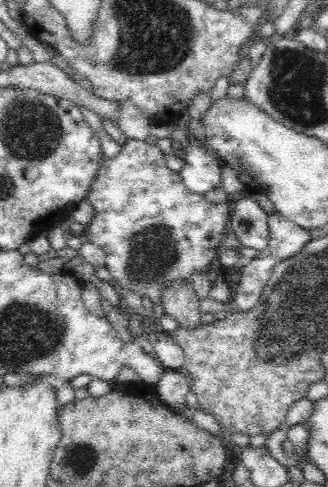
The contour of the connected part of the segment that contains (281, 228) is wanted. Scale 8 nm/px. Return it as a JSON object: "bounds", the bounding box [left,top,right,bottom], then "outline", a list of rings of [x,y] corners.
{"bounds":[267,211,312,261],"outline":[[[276,211],[267,219],[269,239],[267,249],[279,261],[296,255],[312,238],[309,231],[282,218]]]}

